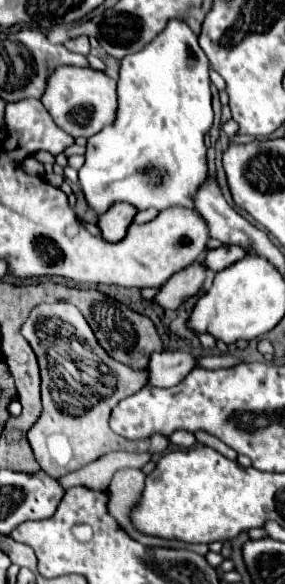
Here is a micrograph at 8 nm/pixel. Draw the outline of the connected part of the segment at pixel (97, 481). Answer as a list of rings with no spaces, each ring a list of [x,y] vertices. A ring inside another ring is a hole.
[[[114,451],[114,453],[108,453],[100,459],[96,459],[94,463],[78,469],[78,471],[72,471],[64,477],[58,479],[58,483],[64,487],[64,489],[70,489],[74,485],[84,485],[88,489],[98,489],[98,491],[104,491],[112,479],[112,475],[118,471],[118,469],[124,469],[124,467],[132,467],[132,469],[140,469],[142,465],[146,465],[150,461],[150,455],[148,453],[126,453],[126,451]]]

